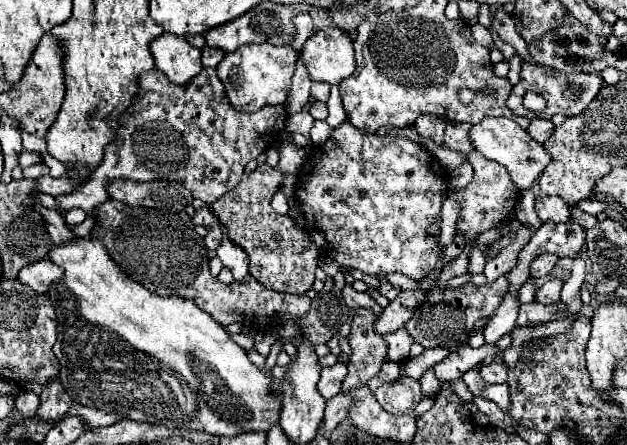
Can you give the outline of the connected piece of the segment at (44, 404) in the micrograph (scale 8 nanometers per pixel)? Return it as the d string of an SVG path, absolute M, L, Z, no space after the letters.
M59 380L49 382L49 386L45 386L45 390L41 392L39 398L41 398L41 404L37 408L37 418L41 418L43 422L59 420L61 416L65 416L65 412L71 406L71 398L69 398L69 394L65 394Z

